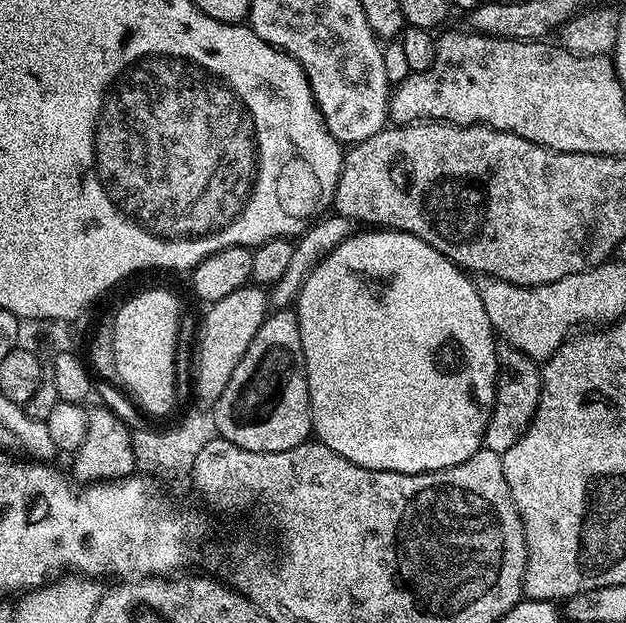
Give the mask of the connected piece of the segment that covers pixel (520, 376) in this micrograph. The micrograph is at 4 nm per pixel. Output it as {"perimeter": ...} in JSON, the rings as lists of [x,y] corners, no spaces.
{"perimeter":[[[505,343],[497,346],[498,351],[498,382],[492,415],[488,419],[486,434],[482,440],[485,448],[504,454],[520,435],[532,423],[536,415],[536,407],[540,403],[542,394],[542,371],[539,362],[534,361],[524,351]]]}

